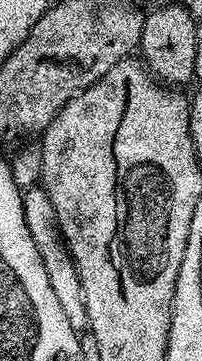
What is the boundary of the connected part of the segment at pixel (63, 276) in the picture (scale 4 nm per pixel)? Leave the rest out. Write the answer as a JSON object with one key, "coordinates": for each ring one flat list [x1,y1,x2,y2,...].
{"coordinates":[[40,185,27,188,23,192,23,197,26,229,30,229,30,237,34,237,38,257,42,257,42,265,46,265,46,277,50,277,50,286,58,296,58,301,66,312,66,319,70,321,74,330,77,333,87,332,86,297,82,293,82,281,78,277,78,269,74,265,72,255,68,251,68,244,64,241,64,234,60,232,54,205,50,205,50,197]]}

